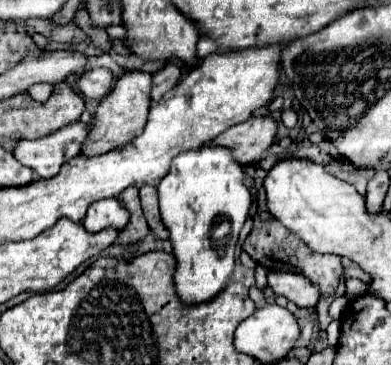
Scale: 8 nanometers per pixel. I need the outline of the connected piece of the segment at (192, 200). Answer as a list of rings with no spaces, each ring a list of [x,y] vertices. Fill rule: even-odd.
[[[206,143],[198,149],[180,151],[157,191],[162,221],[170,231],[176,255],[176,291],[184,303],[204,303],[230,283],[238,233],[252,205],[252,195],[244,185],[244,167],[234,161],[228,147]],[[224,221],[228,221],[228,233],[218,233],[214,227]]]

